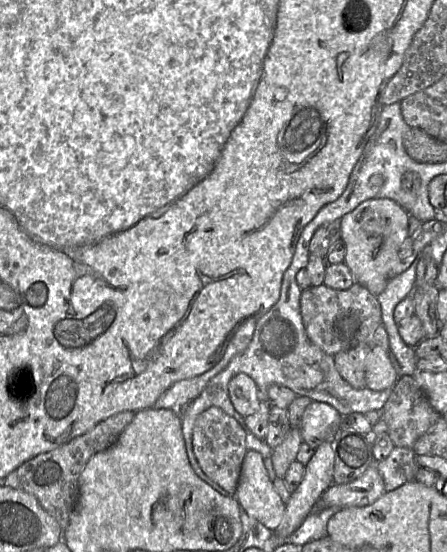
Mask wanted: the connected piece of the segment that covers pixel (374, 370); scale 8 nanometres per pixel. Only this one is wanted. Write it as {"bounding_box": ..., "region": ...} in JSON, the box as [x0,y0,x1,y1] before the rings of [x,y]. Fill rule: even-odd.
{"bounding_box":[366,345,399,391],"region":[[[370,345],[366,358],[366,386],[374,391],[391,389],[399,378],[387,352],[378,345]]]}

